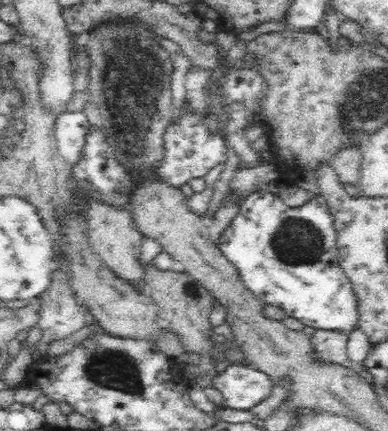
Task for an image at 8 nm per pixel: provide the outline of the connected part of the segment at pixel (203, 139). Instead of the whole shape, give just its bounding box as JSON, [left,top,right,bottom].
[158,106,229,186]

